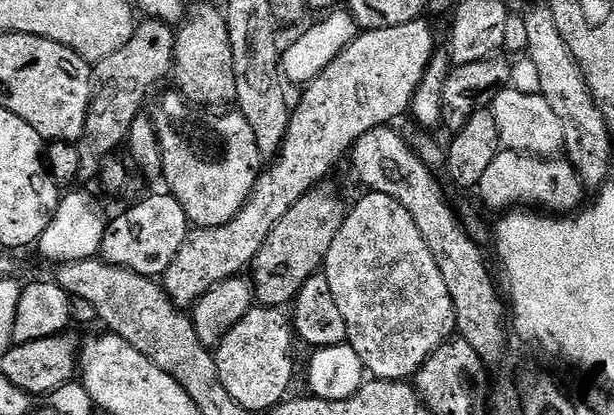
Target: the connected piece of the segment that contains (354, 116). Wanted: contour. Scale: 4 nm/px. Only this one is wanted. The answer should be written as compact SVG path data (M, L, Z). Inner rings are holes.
M426 20L359 33L352 44L348 44L348 48L344 48L344 52L340 52L340 56L305 87L306 95L293 107L280 157L271 161L268 168L258 175L254 191L250 193L241 212L228 224L194 228L186 235L180 252L176 252L176 260L172 260L165 274L161 275L160 282L166 295L179 308L193 308L199 298L216 288L216 284L249 271L260 248L264 248L264 240L268 240L268 232L272 232L272 228L276 228L276 224L288 216L288 208L292 208L292 204L296 204L296 200L300 200L309 190L325 183L322 181L333 172L334 165L345 154L347 157L353 151L360 136L381 126L394 124L401 114L405 115L409 111L412 96L420 80L424 80L424 72L435 52L434 30Z

